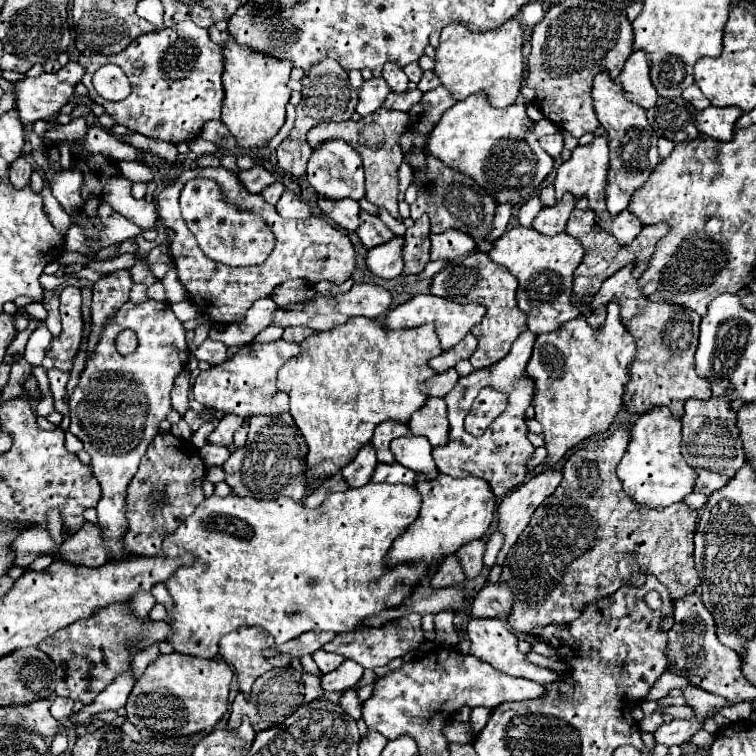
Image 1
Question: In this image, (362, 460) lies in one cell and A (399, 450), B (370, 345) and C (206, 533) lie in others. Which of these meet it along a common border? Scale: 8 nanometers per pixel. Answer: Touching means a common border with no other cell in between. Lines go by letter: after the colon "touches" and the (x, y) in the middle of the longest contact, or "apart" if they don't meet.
A: apart
B: touches (355, 455)
C: touches (361, 485)

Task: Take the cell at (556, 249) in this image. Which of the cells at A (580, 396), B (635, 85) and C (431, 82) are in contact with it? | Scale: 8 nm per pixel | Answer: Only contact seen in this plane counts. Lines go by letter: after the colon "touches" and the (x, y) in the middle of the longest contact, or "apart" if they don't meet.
A: touches (559, 325)
B: apart
C: apart

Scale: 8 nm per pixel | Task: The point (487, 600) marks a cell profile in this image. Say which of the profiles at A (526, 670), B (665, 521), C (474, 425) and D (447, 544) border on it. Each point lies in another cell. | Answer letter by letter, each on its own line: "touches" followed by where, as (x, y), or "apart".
A: touches (489, 617)
B: touches (512, 596)
C: apart
D: apart

